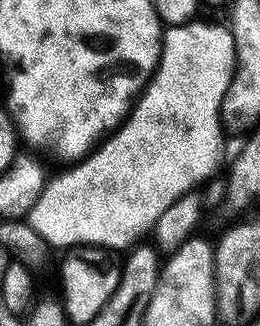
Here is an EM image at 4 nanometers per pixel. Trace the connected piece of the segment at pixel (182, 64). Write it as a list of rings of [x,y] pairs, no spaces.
[[[195,19],[187,25],[171,25],[162,34],[162,54],[158,60],[158,68],[155,69],[153,77],[146,82],[145,89],[138,94],[131,110],[126,115],[126,120],[109,134],[93,151],[86,154],[77,163],[71,164],[70,169],[63,171],[59,177],[51,176],[46,182],[44,191],[40,199],[30,209],[28,220],[30,225],[38,232],[39,238],[50,245],[55,245],[58,249],[66,249],[69,245],[86,245],[82,247],[97,247],[102,251],[115,251],[114,249],[129,250],[136,245],[143,237],[142,233],[149,234],[154,225],[186,193],[193,193],[199,188],[198,184],[206,180],[218,167],[222,161],[222,104],[226,98],[227,91],[234,78],[234,60],[236,51],[234,50],[234,36],[230,34],[229,28],[225,24],[213,25],[210,21]]]

